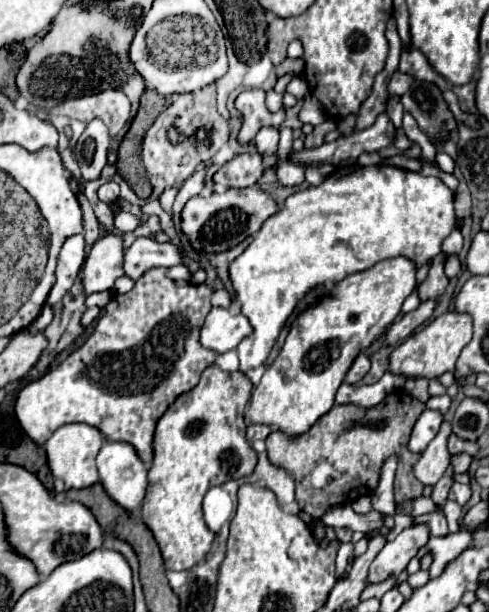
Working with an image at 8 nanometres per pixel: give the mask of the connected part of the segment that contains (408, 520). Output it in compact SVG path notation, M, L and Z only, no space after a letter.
M395 515L395 527L388 534L387 540L392 541L397 534L401 533L403 529L407 529L407 527L411 527L413 525L413 517L409 517L409 515Z

